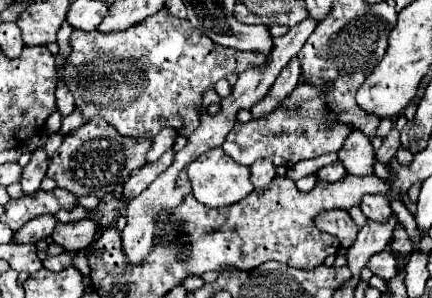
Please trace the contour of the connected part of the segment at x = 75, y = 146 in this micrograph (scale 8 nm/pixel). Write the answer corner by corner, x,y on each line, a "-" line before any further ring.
93,117
65,137
57,153
51,157
47,177
77,197
95,195
103,199
105,195
111,195
121,183
125,183
135,169
145,165
149,147
149,139
123,137
115,127
103,121
103,117

